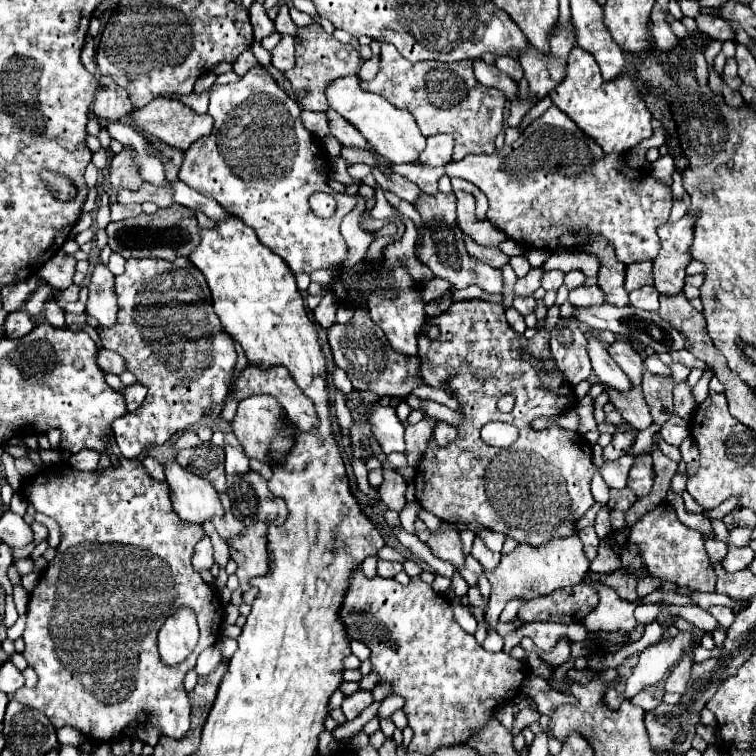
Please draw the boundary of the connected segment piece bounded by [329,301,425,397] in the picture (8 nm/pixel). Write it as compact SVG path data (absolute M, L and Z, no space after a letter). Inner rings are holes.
M363 301L359 307L355 307L351 323L347 323L347 325L333 323L329 327L329 345L333 349L335 363L347 373L353 387L359 391L367 389L367 391L377 393L379 397L383 397L383 395L407 397L415 387L425 384L417 377L419 357L399 355L391 349L383 331L371 321L371 317L367 313L367 301Z

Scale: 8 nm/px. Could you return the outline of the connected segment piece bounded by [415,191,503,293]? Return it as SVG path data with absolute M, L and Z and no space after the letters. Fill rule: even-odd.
M437 191L435 195L421 193L415 199L415 209L419 211L423 219L423 233L421 233L423 241L415 249L415 255L421 263L425 263L437 277L449 281L451 287L455 289L479 285L487 293L501 293L501 287L503 287L501 273L493 269L491 265L481 263L475 257L471 257L465 249L463 233L457 225L457 215L455 215L455 193L441 193L441 191Z

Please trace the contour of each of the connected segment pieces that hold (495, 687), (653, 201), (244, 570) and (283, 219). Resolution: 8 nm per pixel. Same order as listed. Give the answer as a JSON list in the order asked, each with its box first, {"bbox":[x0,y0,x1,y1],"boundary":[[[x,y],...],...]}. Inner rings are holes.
[{"bbox":[341,569,527,755],"boundary":[[[357,569],[357,571],[351,575],[351,585],[349,585],[349,589],[347,589],[341,615],[343,615],[343,623],[345,623],[345,627],[347,627],[347,631],[349,631],[349,635],[351,635],[351,639],[363,641],[363,643],[371,649],[371,657],[369,657],[369,659],[371,659],[371,663],[373,663],[373,671],[381,675],[381,683],[393,683],[395,695],[401,695],[401,697],[405,697],[405,701],[407,701],[403,709],[405,709],[405,713],[407,713],[409,727],[411,727],[413,733],[415,733],[413,739],[411,739],[411,743],[409,743],[409,747],[407,747],[409,753],[411,753],[411,751],[419,751],[419,753],[423,753],[423,755],[433,755],[433,753],[435,753],[437,749],[441,749],[441,747],[461,745],[461,743],[465,743],[467,739],[471,739],[471,735],[473,735],[475,731],[479,731],[479,729],[493,717],[493,711],[495,711],[497,705],[509,701],[511,693],[517,695],[517,691],[519,691],[519,687],[521,687],[521,681],[525,679],[525,673],[527,673],[525,663],[513,659],[513,657],[507,655],[505,651],[501,651],[501,653],[489,653],[489,651],[485,651],[485,649],[475,641],[473,635],[469,635],[467,631],[463,631],[463,629],[459,627],[459,623],[457,623],[455,617],[453,617],[453,607],[451,607],[451,603],[449,603],[443,595],[439,597],[439,595],[431,589],[431,585],[427,585],[427,583],[421,581],[421,577],[411,577],[411,583],[405,587],[405,585],[397,583],[395,579],[383,579],[383,577],[367,579],[367,577]]]},{"bbox":[447,105,671,263],"boundary":[[[551,105],[543,117],[535,119],[521,137],[501,151],[493,155],[467,155],[459,163],[447,163],[449,177],[461,177],[475,183],[489,199],[489,221],[511,235],[523,247],[533,249],[549,249],[549,251],[565,251],[579,249],[591,233],[603,233],[615,247],[619,261],[635,263],[635,261],[651,261],[659,253],[659,237],[657,227],[667,223],[671,213],[671,189],[653,179],[645,171],[631,169],[625,163],[625,155],[605,155],[603,149],[591,141],[581,129],[555,105]]]},{"bbox":[229,525,269,591],"boundary":[[[249,525],[237,537],[229,539],[230,556],[237,563],[241,591],[249,590],[249,579],[269,571],[267,525]]]},{"bbox":[179,67,357,273],"boundary":[[[261,67],[251,69],[235,83],[213,85],[209,89],[209,115],[215,119],[213,133],[195,141],[187,149],[185,161],[179,169],[179,181],[215,199],[229,213],[249,225],[257,233],[259,241],[267,245],[275,255],[279,255],[293,273],[313,273],[325,267],[343,269],[343,261],[347,259],[347,245],[343,235],[339,233],[339,223],[355,207],[357,197],[337,193],[327,185],[327,165],[321,159],[327,155],[315,141],[315,137],[303,127],[299,113],[299,105],[289,99],[289,95]],[[313,191],[329,193],[335,199],[337,207],[333,217],[315,217],[309,207],[309,197]]]}]

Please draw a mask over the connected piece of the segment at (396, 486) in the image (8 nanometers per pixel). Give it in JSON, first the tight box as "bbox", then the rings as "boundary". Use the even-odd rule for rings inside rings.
{"bbox":[379,471,407,511],"boundary":[[[385,471],[385,479],[383,479],[383,485],[379,487],[379,493],[381,493],[381,501],[389,509],[403,511],[403,507],[407,503],[405,489],[407,489],[407,483],[403,481],[403,477],[397,471]]]}

